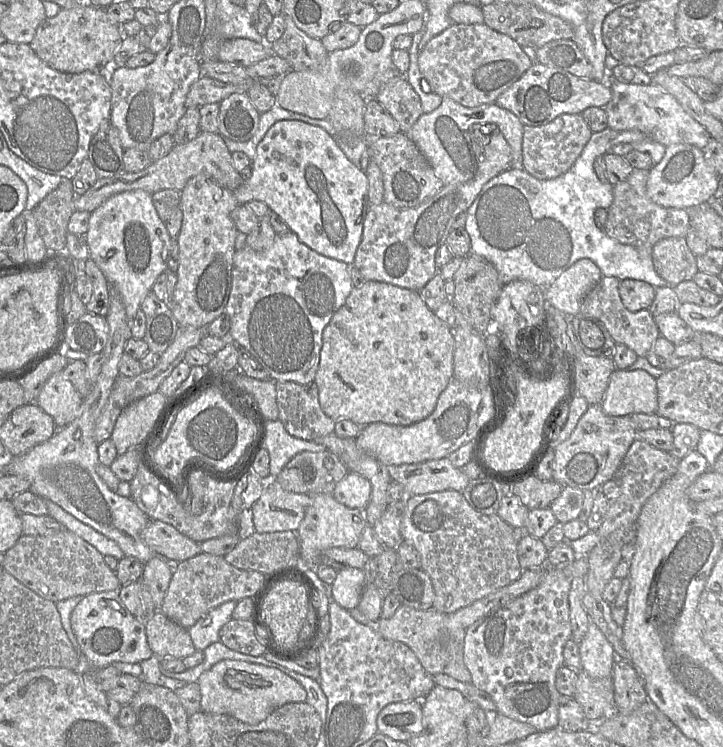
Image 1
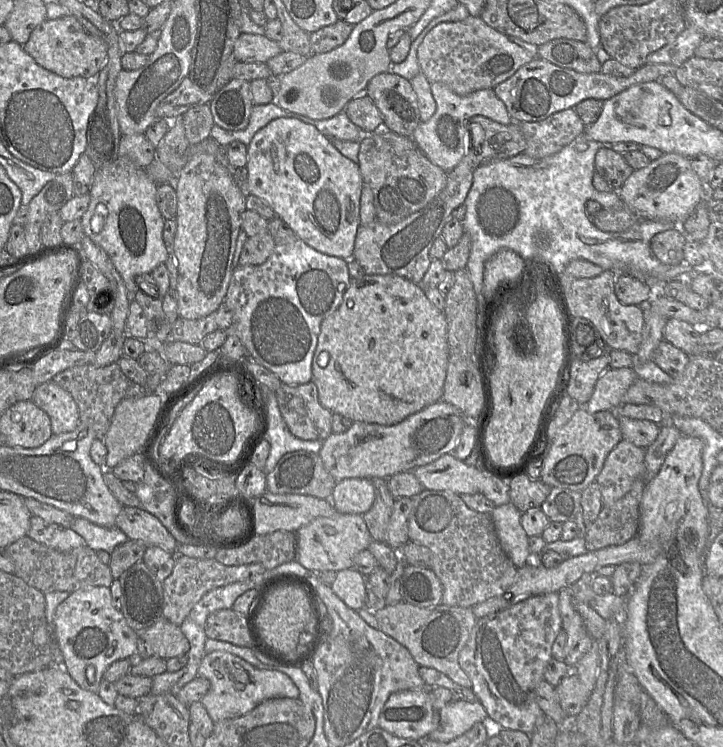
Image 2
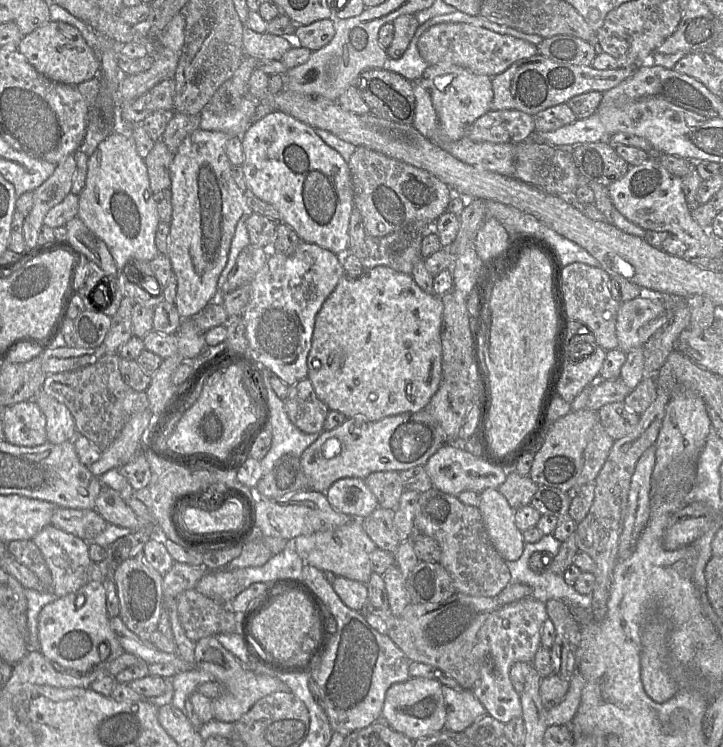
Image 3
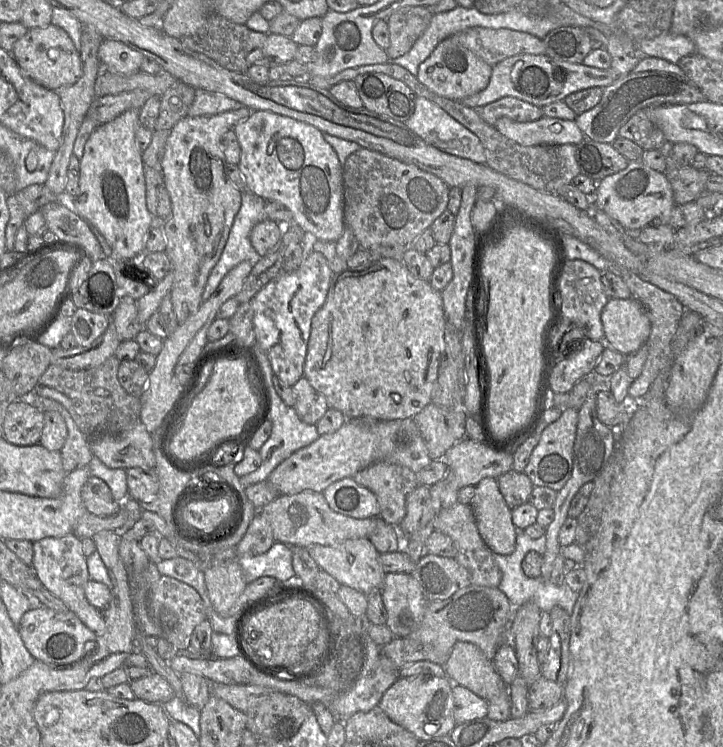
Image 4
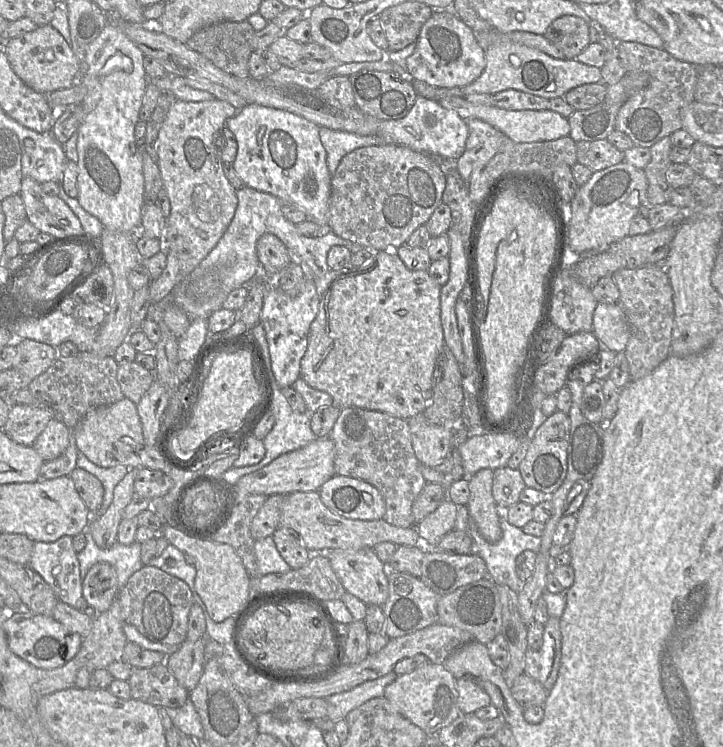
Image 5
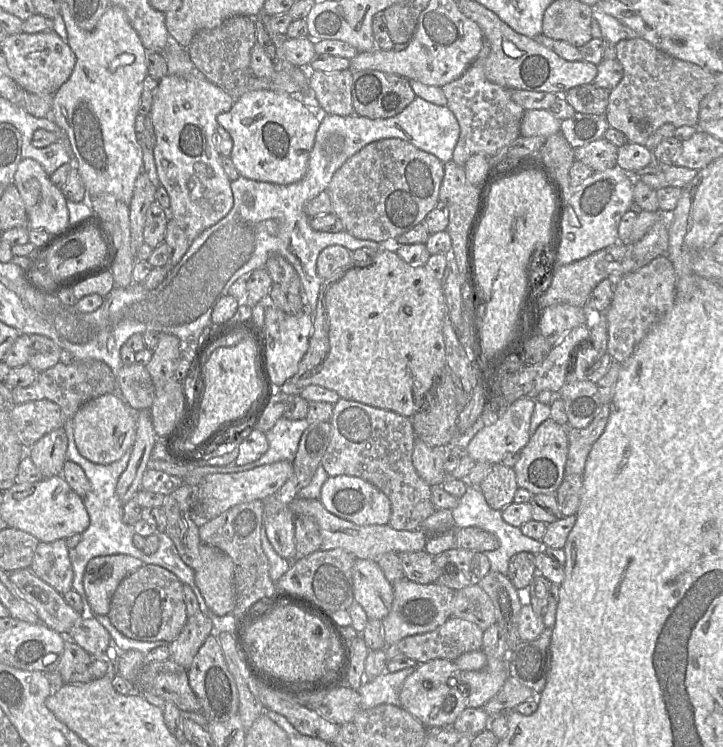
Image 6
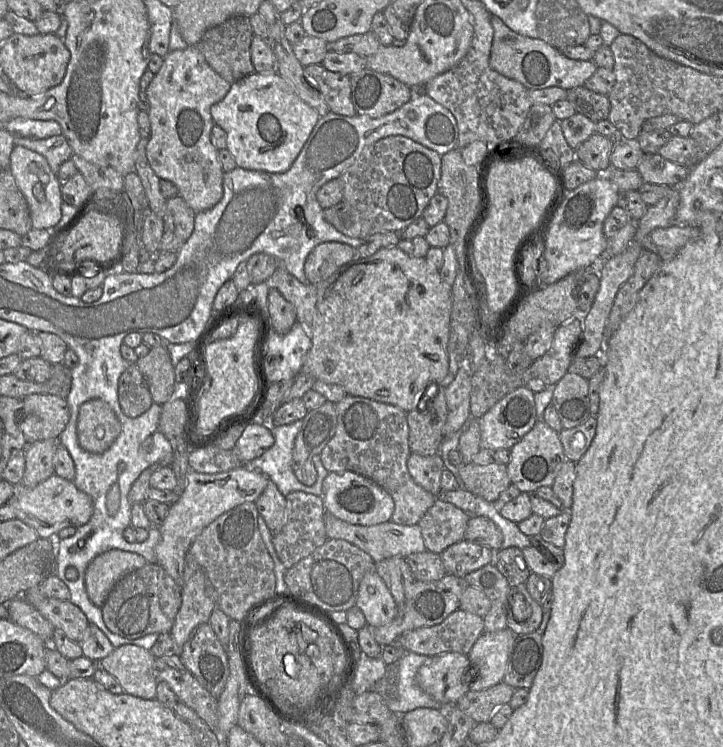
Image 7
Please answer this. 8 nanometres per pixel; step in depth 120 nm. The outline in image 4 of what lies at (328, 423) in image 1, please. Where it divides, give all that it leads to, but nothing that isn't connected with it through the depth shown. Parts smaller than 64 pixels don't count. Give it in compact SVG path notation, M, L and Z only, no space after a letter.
M302 376L293 386L296 393L296 410L299 418L307 424L316 424L328 410L328 404L323 394L312 387Z

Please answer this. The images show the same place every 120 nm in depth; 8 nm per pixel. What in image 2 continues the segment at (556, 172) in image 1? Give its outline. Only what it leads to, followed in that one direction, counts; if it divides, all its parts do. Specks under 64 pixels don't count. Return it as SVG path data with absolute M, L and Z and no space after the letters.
M573 108L559 111L538 122L521 122L526 141L524 153L543 159L560 152L583 135L586 126Z

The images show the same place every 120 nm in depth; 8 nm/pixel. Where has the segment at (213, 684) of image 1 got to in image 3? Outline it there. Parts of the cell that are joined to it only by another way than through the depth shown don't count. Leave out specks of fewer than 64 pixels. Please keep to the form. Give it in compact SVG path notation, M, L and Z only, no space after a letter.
M215 636L201 638L195 645L196 667L210 673L224 686L224 693L212 699L213 718L220 722L235 723L260 699L275 692L290 692L278 677L255 673L226 650Z

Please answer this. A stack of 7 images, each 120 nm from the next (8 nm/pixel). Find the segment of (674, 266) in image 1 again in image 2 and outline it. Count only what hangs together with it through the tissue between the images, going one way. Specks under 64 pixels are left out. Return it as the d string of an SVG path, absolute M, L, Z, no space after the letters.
M679 226L656 234L650 241L653 256L666 265L678 265L684 259L686 239Z

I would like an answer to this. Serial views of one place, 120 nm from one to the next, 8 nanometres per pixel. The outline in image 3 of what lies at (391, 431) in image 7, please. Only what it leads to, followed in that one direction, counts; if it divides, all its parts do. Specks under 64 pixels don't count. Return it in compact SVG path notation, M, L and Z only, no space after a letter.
M381 471L368 475L364 481L376 496L379 506L396 510L400 498L405 491L401 478L401 471Z

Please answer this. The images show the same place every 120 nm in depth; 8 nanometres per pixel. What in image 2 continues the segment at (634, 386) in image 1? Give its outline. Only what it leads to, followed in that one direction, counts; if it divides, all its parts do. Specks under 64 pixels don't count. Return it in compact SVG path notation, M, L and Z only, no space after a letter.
M632 367L620 369L608 368L598 378L590 400L586 404L581 404L579 408L584 408L590 414L604 410L617 411L624 404L623 397L626 391L637 379L638 376Z

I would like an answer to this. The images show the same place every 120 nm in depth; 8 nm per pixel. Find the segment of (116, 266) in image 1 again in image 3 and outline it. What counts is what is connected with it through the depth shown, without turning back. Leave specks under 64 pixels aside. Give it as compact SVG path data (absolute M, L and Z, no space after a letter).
M127 128L113 131L88 158L86 182L79 194L77 216L107 245L116 263L117 270L124 274L127 281L129 279L124 272L124 268L128 263L131 264L129 269L135 268L132 261L150 262L159 254L155 244L155 235L160 219L154 194L150 188L144 159L137 153L134 141L127 133Z

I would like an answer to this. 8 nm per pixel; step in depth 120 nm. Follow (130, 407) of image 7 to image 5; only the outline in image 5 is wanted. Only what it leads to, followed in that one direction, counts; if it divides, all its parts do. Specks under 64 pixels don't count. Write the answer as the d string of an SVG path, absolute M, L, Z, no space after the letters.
M135 361L118 366L117 381L124 397L135 404L138 404L154 380L154 372L146 370Z

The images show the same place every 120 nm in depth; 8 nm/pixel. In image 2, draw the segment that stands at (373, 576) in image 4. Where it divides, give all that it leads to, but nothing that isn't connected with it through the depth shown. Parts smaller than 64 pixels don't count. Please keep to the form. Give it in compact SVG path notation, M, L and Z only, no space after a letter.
M335 513L330 517L318 517L296 531L296 560L311 572L335 571L352 568L353 558L368 548L373 538L363 515Z

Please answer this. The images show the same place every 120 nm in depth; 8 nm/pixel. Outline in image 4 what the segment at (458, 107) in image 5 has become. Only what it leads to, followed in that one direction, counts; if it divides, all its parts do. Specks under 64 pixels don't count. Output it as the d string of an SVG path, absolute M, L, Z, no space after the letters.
M546 116L531 122L516 122L502 117L493 126L502 135L523 146L576 145L585 138L574 120Z

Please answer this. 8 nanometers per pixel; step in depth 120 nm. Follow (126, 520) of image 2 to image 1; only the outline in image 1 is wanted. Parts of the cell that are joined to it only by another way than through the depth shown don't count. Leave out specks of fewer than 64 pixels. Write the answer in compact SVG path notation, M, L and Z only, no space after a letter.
M149 519L141 532L142 540L171 564L192 558L201 553L200 543L191 540L170 524Z

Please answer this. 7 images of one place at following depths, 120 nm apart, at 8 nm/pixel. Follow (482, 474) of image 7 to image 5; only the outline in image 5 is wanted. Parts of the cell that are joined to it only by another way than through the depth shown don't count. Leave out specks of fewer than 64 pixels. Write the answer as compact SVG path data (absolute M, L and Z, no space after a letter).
M508 466L494 470L492 493L497 505L503 510L520 501L526 485L518 469Z

